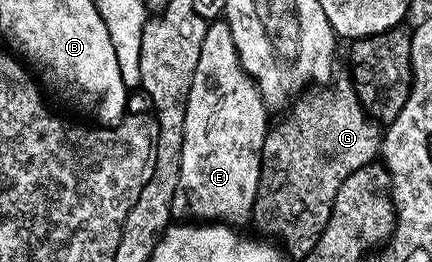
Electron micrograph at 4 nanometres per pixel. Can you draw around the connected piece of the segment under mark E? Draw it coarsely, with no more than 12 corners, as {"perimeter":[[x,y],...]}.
{"perimeter":[[225,20],[186,98],[177,220],[254,215],[269,127]]}

